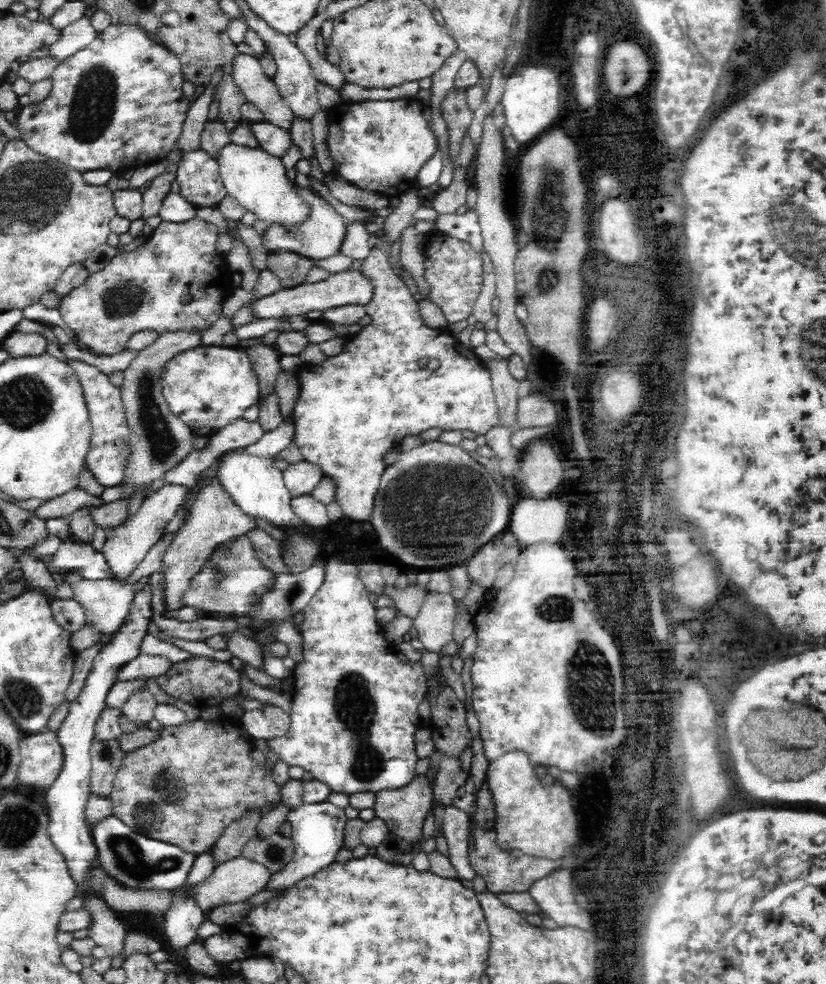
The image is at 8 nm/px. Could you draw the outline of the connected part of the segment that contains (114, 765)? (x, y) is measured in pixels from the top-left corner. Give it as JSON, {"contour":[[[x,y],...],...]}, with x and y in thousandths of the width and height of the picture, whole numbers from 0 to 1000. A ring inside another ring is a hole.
{"contour":[[[138,750],[138,752],[122,752],[121,755],[113,752],[109,767],[111,774],[110,807],[131,811],[138,799],[138,790],[153,765],[145,762],[143,750]]]}

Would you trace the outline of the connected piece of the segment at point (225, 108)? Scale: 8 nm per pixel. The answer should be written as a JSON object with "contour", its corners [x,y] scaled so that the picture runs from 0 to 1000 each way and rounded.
{"contour":[[[270,75],[262,88],[260,99],[265,103],[264,119],[266,119],[266,123],[271,125],[276,133],[283,133],[283,130],[291,128],[293,122],[291,109],[299,102],[297,96],[283,83],[281,75]]]}

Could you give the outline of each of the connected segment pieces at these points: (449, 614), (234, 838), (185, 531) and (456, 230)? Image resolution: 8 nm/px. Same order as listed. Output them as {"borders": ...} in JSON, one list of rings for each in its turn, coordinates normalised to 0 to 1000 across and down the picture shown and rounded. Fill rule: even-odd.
{"borders":[[[[545,603],[516,604],[508,623],[500,629],[506,642],[505,650],[518,663],[533,662],[547,649],[548,635],[552,630],[552,614]]],[[[303,821],[295,829],[283,833],[271,843],[269,850],[255,862],[255,869],[259,871],[262,881],[271,875],[288,871],[293,860],[308,850],[316,829],[316,821]]],[[[264,487],[249,489],[240,501],[232,515],[226,518],[223,535],[219,535],[201,558],[197,570],[195,571],[194,582],[199,585],[200,620],[208,621],[222,618],[217,606],[230,596],[230,589],[240,583],[246,572],[255,565],[262,554],[276,551],[285,546],[298,544],[303,538],[311,536],[306,526],[293,520],[293,517],[283,512],[276,502],[264,490]]],[[[565,211],[562,217],[529,217],[527,224],[529,234],[542,240],[564,245],[581,257],[585,252],[585,240],[580,231],[580,222],[576,214]]]]}

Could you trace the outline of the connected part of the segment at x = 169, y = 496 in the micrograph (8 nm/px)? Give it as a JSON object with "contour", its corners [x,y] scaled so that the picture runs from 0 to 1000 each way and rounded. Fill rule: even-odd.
{"contour":[[[202,492],[184,500],[172,510],[167,520],[157,524],[150,533],[130,539],[128,551],[123,563],[133,576],[136,590],[151,588],[159,581],[173,571],[173,565],[182,559],[182,556],[192,550],[197,545],[197,538],[201,533],[213,524],[213,520],[224,512],[225,500],[230,496],[215,492]]]}

